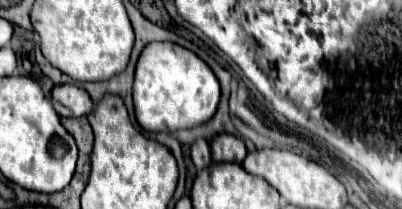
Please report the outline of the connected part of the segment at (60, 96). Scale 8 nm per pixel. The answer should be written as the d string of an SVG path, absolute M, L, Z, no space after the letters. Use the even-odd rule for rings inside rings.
M69 84L55 86L51 98L53 98L53 108L63 118L81 118L93 112L93 102L83 88Z

